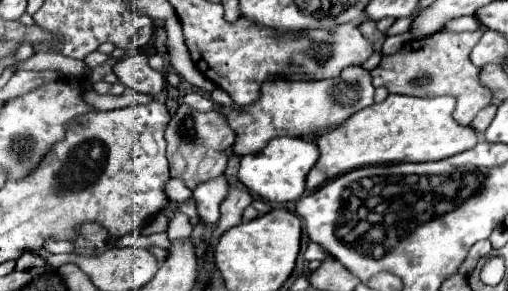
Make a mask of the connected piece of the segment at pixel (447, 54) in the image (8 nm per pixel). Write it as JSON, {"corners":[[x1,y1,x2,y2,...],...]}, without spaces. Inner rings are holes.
{"corners":[[481,25,477,31,453,33,441,29,431,37,413,39,405,43,397,53,381,57,381,63,371,71,373,85,387,87,389,93,399,95,417,95,417,97,451,95,457,99,453,119,461,125,469,125,479,113,479,107,483,109,491,101,491,91,479,83,479,67,475,67,469,59,471,49,477,45,483,33,485,27]]}

